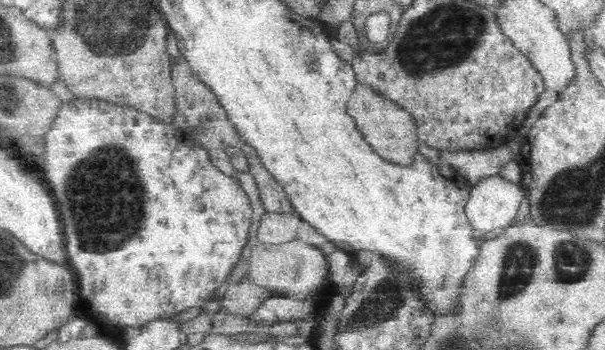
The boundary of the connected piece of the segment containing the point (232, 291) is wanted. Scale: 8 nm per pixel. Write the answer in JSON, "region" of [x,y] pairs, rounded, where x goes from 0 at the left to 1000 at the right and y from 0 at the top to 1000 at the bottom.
{"region":[[[398,800],[380,811],[364,863],[364,886],[403,909],[420,891],[441,854],[441,823],[417,811],[417,803]]]}

